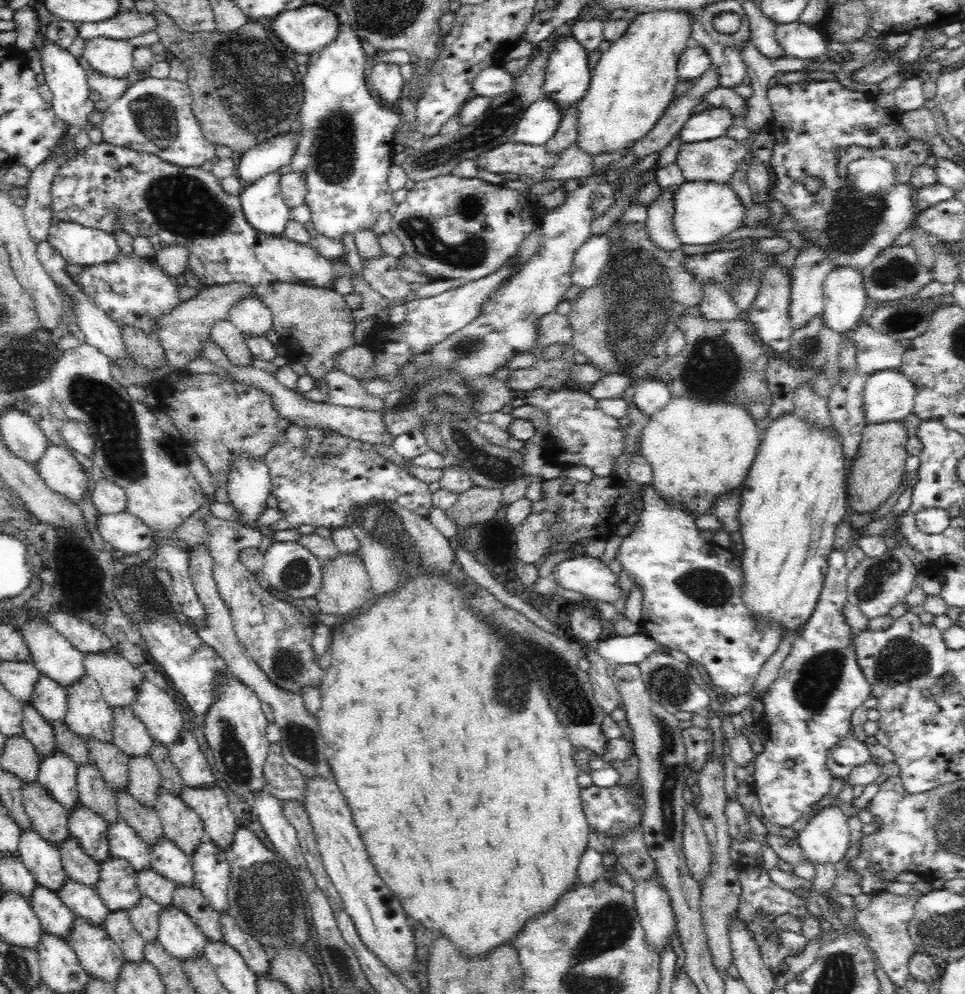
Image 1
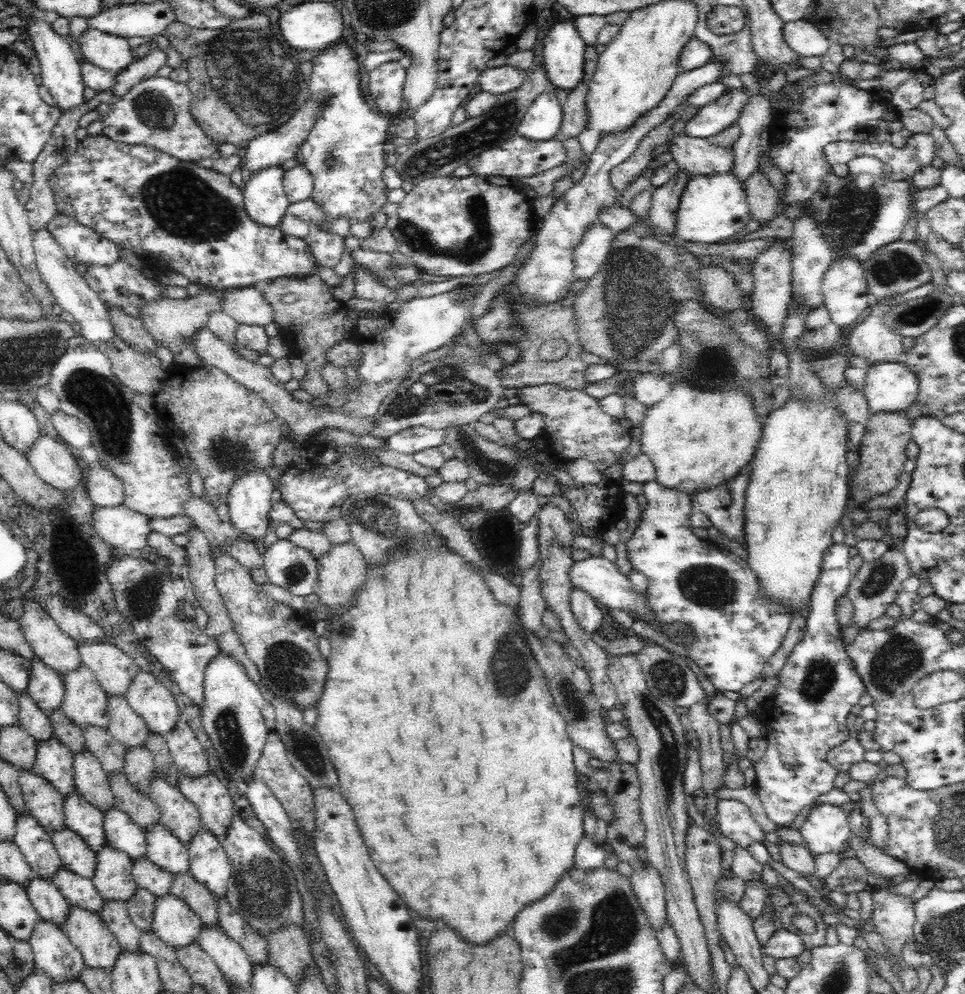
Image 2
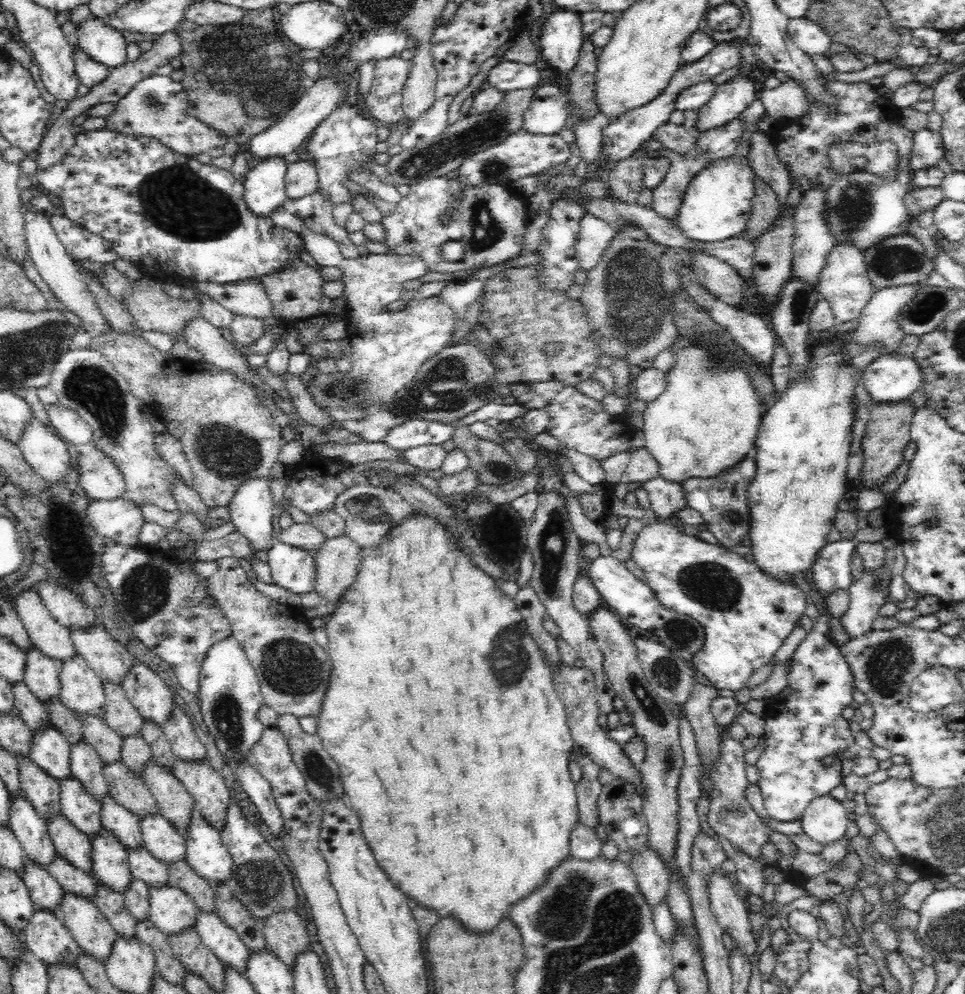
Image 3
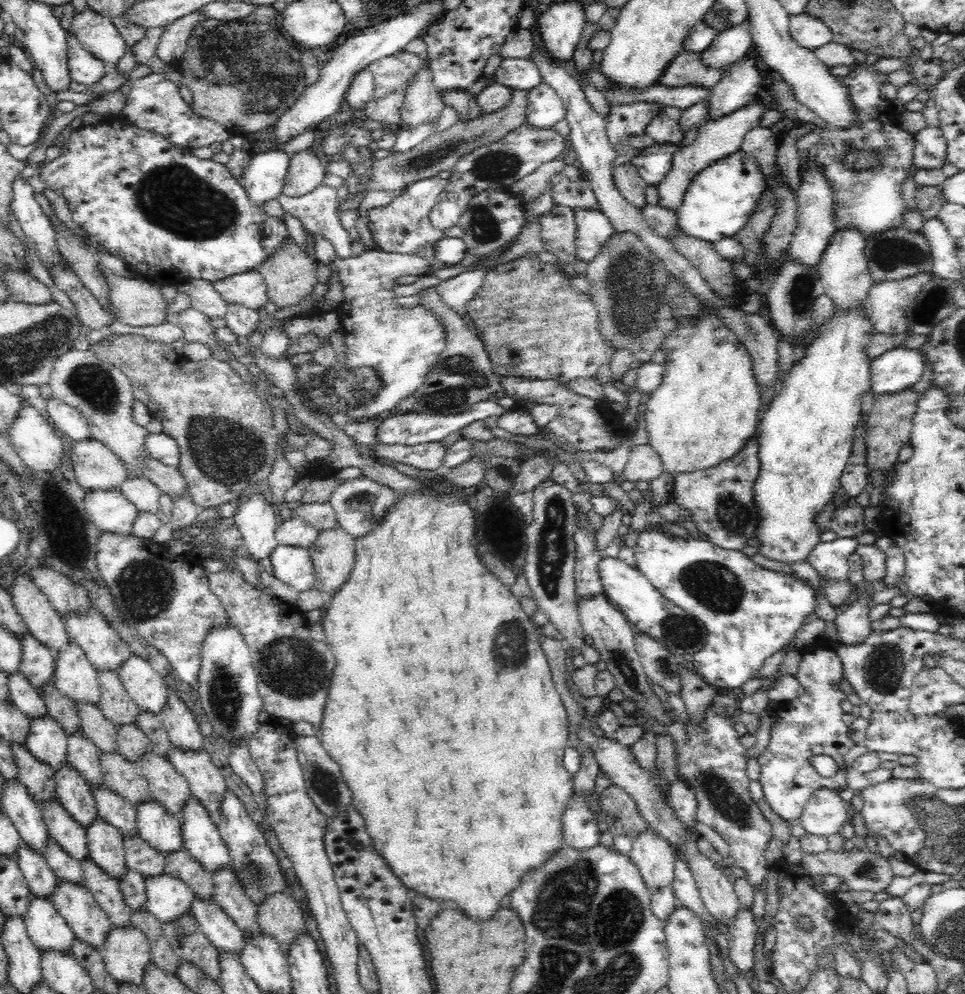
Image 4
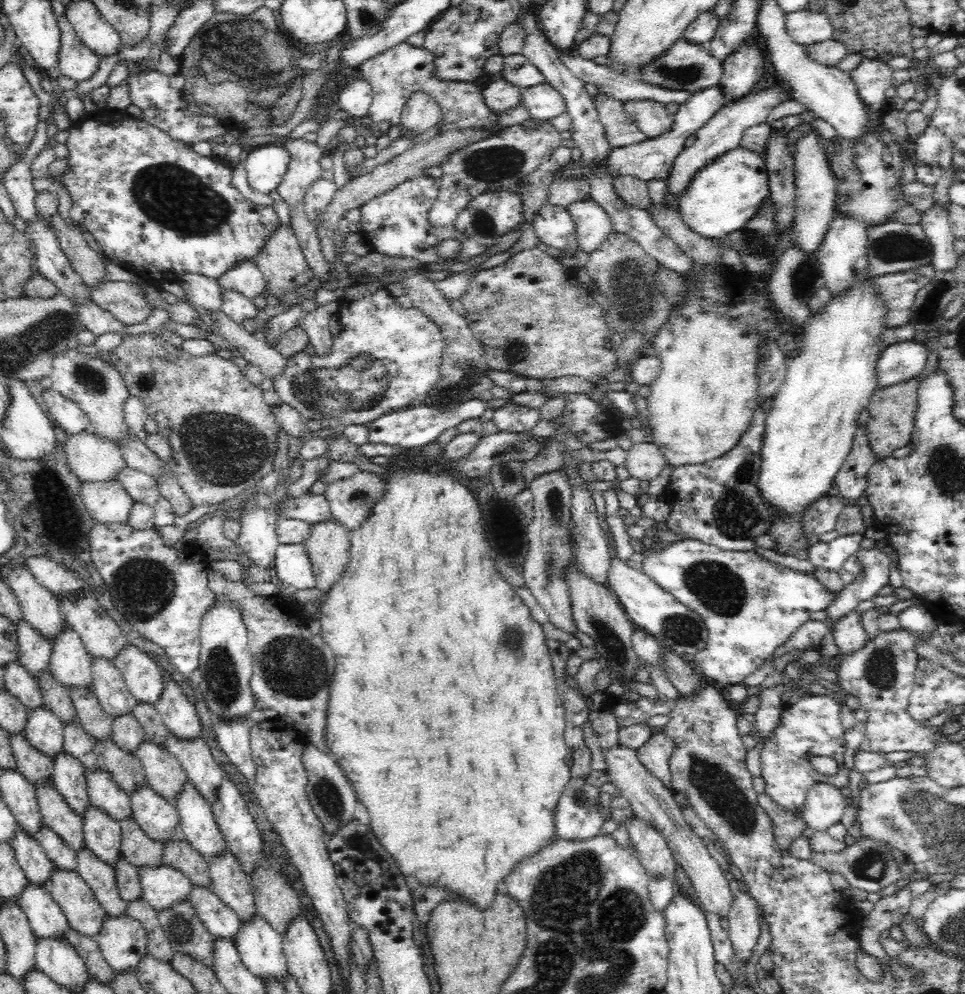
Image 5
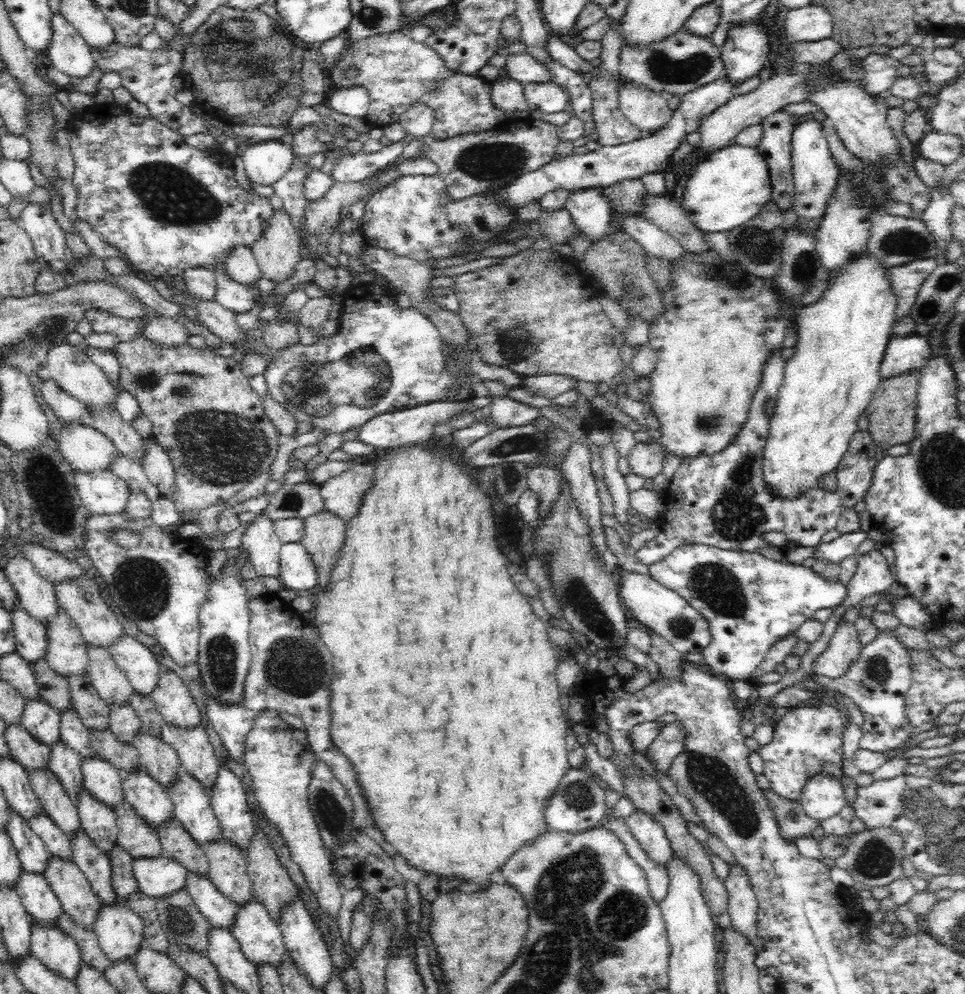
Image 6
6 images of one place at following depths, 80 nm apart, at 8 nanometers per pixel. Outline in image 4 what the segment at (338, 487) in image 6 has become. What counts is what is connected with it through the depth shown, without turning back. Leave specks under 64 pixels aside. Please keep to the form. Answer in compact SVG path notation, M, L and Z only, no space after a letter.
M361 475L359 478L348 479L340 484L340 488L336 488L336 492L330 496L329 504L334 508L338 526L357 539L379 525L384 513L394 508L396 502L398 502L398 492Z

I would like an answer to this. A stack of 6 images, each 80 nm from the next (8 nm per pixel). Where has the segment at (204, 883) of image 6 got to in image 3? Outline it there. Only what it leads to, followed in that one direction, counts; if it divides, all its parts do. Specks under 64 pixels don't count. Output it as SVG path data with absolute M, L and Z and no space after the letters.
M199 910L195 928L203 944L214 952L224 968L232 967L245 974L250 951L223 918L215 912L207 914Z

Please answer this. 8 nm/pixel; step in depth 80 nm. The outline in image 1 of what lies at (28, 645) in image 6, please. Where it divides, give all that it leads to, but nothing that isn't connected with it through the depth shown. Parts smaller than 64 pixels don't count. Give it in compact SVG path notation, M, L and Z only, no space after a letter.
M40 673L31 694L31 702L36 710L52 726L65 722L67 711L67 692L56 680Z

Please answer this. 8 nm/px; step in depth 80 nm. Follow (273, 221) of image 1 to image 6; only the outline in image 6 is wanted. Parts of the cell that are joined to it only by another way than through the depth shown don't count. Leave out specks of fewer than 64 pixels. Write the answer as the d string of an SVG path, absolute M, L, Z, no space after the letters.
M276 139L245 144L241 147L240 155L248 179L264 186L280 180L292 166L294 158L290 146Z

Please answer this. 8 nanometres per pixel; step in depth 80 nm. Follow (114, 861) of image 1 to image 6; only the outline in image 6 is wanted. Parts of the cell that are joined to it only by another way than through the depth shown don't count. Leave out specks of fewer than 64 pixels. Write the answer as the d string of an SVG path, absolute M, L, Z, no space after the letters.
M83 784L77 797L81 828L86 831L92 842L109 856L112 847L117 843L118 827L114 810L92 796Z

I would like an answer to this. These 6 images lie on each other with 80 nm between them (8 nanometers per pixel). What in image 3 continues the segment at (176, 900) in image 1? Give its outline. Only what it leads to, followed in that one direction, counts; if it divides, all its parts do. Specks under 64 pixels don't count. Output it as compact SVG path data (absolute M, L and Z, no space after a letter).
M185 858L169 864L168 883L190 895L190 899L200 912L215 912L216 887L208 879L200 877Z

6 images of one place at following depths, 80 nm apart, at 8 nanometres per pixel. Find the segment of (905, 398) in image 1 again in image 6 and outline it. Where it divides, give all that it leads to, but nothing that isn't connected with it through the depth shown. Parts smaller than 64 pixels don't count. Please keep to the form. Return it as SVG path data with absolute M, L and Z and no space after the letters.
M914 332L908 336L892 337L880 364L880 375L882 379L887 379L908 371L920 371L931 355L928 335L921 336Z

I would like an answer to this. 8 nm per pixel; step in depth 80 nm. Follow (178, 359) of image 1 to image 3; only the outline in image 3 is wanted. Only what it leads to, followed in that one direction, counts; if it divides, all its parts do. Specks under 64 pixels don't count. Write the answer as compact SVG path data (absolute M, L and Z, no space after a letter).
M140 278L135 282L135 287L124 296L122 303L132 316L133 324L141 330L158 330L164 334L173 336L173 343L185 338L183 330L187 328L187 322L200 315L200 303L197 298L185 301L182 298L172 298L162 289L162 283L158 280L150 280L150 278Z

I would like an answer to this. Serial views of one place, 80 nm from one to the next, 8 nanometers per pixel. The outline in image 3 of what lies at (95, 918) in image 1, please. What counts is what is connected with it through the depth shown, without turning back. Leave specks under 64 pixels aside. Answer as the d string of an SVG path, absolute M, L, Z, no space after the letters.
M58 854L54 857L47 866L47 871L62 886L64 892L74 893L92 901L95 899L93 878L83 870L72 866L62 855Z

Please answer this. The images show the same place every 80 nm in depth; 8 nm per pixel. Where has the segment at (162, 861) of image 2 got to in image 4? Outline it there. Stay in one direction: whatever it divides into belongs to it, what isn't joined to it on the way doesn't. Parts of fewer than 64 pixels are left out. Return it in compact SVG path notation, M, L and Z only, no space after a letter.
M156 799L142 801L135 809L140 837L156 851L167 855L184 847L180 817L168 813Z

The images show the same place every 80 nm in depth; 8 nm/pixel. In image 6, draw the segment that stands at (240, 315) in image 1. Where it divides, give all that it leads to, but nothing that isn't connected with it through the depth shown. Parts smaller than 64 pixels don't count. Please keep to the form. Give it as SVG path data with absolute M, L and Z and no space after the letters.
M238 245L225 260L226 273L230 279L248 287L257 284L261 276L259 264L254 258L253 250L246 245Z

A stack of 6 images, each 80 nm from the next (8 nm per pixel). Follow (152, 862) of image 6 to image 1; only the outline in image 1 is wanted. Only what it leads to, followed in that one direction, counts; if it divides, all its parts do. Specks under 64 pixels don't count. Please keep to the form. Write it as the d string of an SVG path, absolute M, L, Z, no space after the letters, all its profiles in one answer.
M174 904L162 908L158 941L180 964L206 956L206 940L200 928L180 908Z

